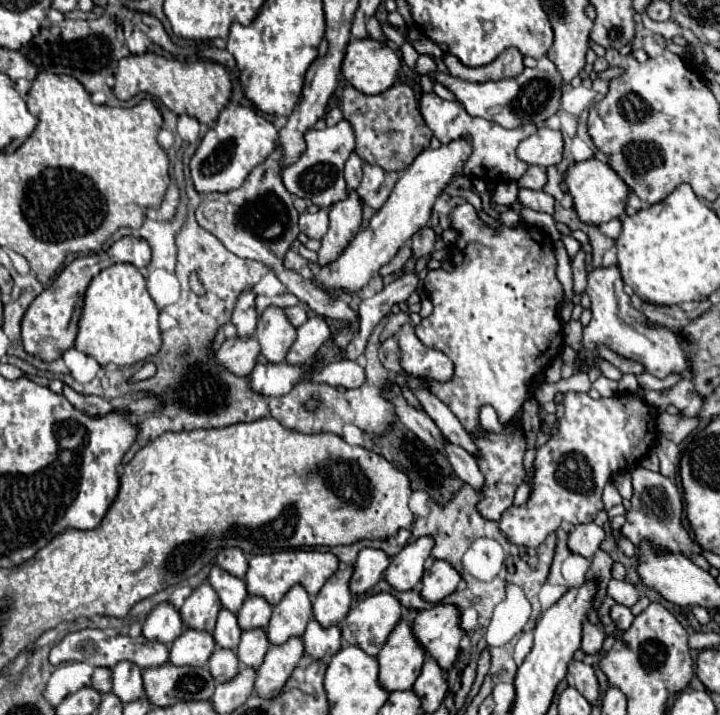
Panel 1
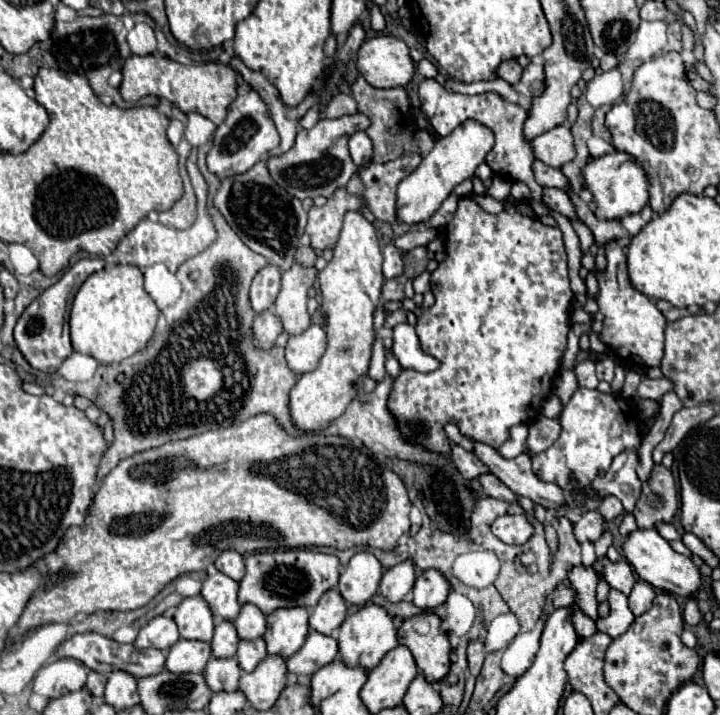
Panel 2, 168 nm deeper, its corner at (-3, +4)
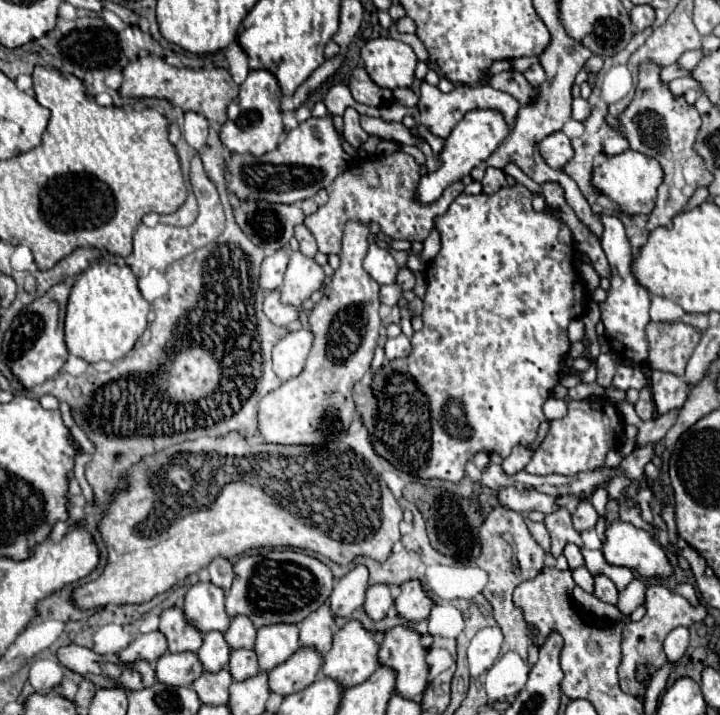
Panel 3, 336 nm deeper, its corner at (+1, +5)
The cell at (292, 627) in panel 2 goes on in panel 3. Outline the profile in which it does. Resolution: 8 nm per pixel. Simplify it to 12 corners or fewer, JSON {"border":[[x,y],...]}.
{"border":[[296,625],[258,629],[254,653],[270,671],[300,649]]}

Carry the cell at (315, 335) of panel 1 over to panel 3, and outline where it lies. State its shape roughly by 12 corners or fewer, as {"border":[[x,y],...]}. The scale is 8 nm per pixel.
{"border":[[288,333],[274,345],[274,373],[288,381],[302,373],[314,335]]}

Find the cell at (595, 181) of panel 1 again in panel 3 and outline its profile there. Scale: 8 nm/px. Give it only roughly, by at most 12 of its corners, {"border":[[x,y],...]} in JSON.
{"border":[[638,151],[608,157],[592,185],[622,211],[650,215],[664,171]]}

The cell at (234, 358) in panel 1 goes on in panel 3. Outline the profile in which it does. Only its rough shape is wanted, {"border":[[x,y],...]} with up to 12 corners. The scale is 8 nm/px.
{"border":[[268,291],[264,315],[276,325],[290,325],[298,309],[280,301],[280,291]]}

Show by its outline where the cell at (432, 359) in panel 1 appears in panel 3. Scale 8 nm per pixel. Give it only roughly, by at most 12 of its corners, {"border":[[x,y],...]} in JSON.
{"border":[[400,333],[384,345],[386,357],[400,359],[410,355],[410,339]]}

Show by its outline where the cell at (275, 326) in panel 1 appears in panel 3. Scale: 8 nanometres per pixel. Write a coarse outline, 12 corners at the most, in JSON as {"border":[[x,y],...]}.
{"border":[[292,253],[282,283],[282,303],[300,307],[320,289],[324,269]]}

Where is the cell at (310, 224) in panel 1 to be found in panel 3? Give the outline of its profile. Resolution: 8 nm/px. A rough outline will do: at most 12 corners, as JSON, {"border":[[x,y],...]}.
{"border":[[396,151],[348,167],[304,225],[340,253],[348,221],[424,241],[459,181],[420,203],[420,167]]}

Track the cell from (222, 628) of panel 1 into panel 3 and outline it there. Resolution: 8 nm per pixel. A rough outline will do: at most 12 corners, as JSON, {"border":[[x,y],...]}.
{"border":[[220,631],[204,635],[196,651],[204,671],[228,665],[230,647]]}

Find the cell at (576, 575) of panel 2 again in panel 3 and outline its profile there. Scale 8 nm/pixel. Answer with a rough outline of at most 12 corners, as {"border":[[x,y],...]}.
{"border":[[574,543],[564,547],[570,569],[584,565],[582,553]]}

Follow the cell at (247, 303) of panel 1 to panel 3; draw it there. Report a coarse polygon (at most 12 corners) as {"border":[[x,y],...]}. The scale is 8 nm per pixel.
{"border":[[286,247],[264,259],[260,269],[262,291],[282,285]]}

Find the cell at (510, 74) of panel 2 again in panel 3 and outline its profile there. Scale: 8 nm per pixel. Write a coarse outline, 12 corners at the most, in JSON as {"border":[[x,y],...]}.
{"border":[[518,71],[490,77],[490,85],[510,93],[518,103],[530,105],[536,87]]}

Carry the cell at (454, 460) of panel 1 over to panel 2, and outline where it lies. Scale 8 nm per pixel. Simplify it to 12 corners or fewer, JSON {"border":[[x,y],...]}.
{"border":[[494,474],[478,476],[484,492],[506,502],[516,500],[514,492]]}

